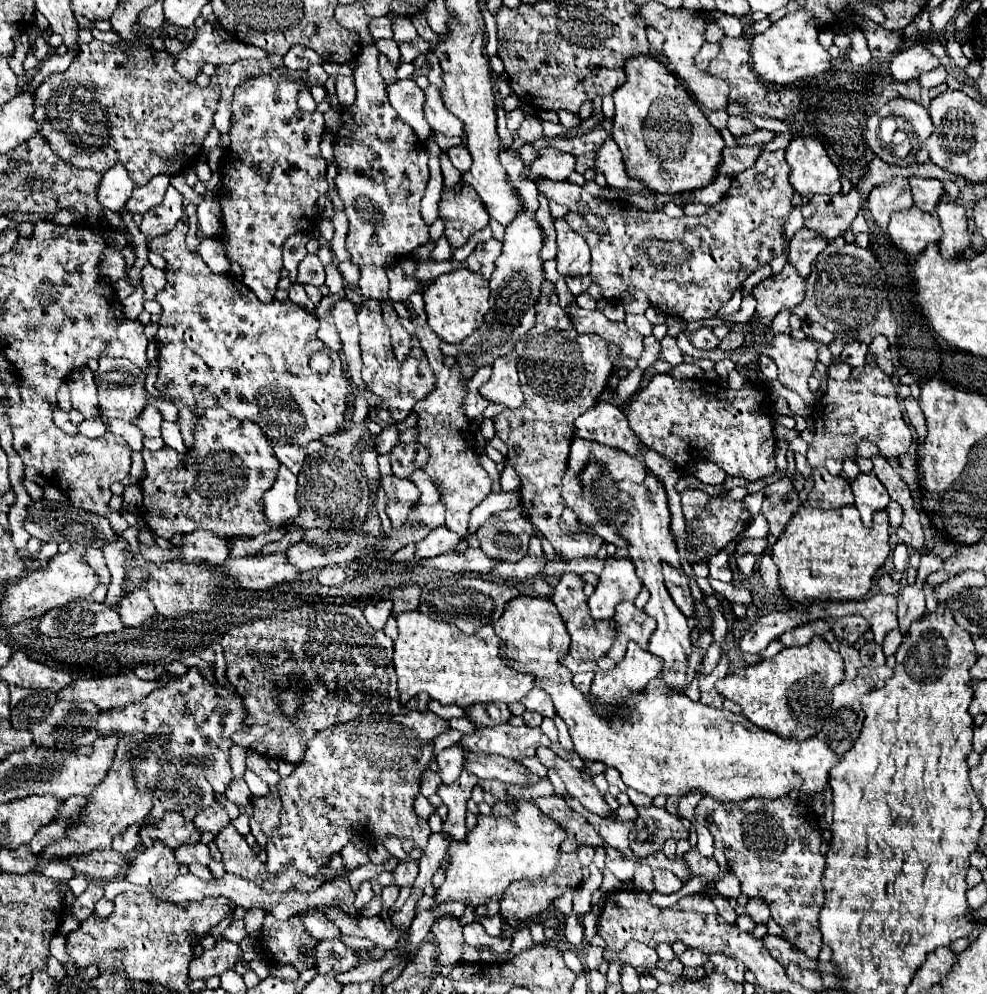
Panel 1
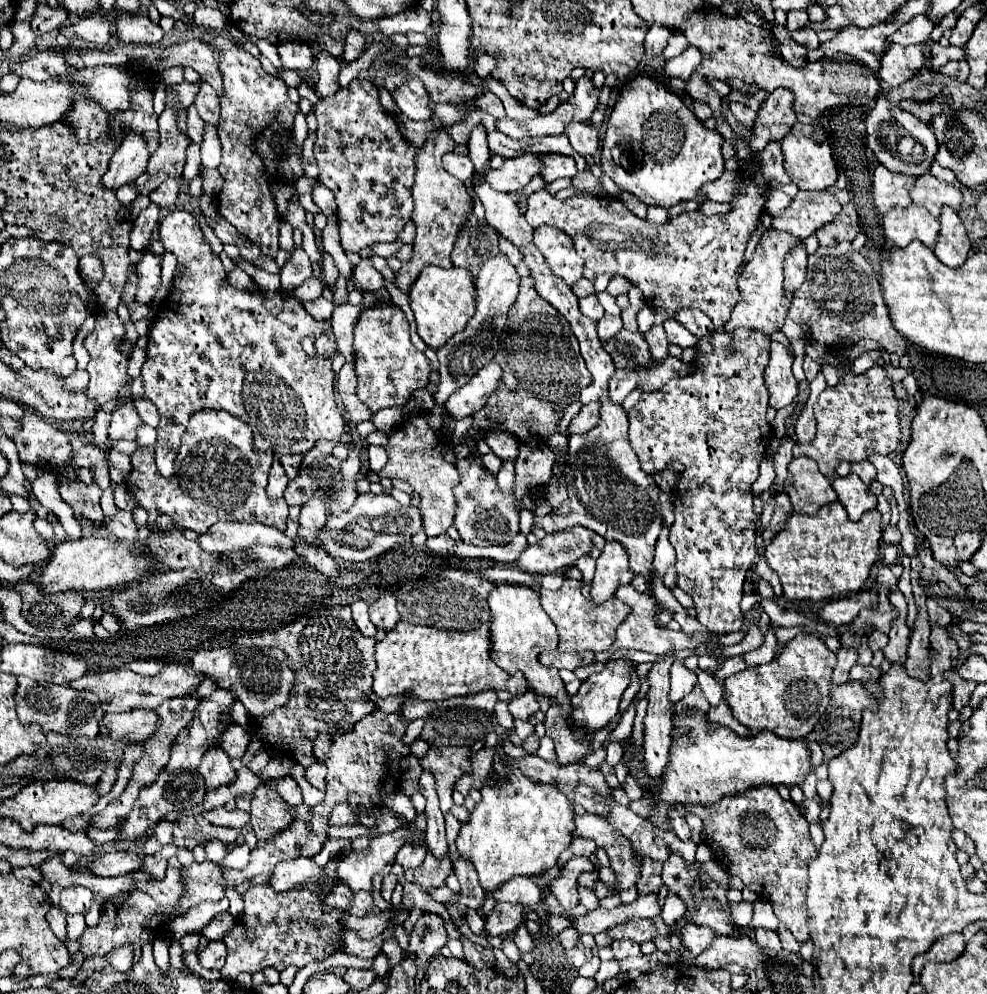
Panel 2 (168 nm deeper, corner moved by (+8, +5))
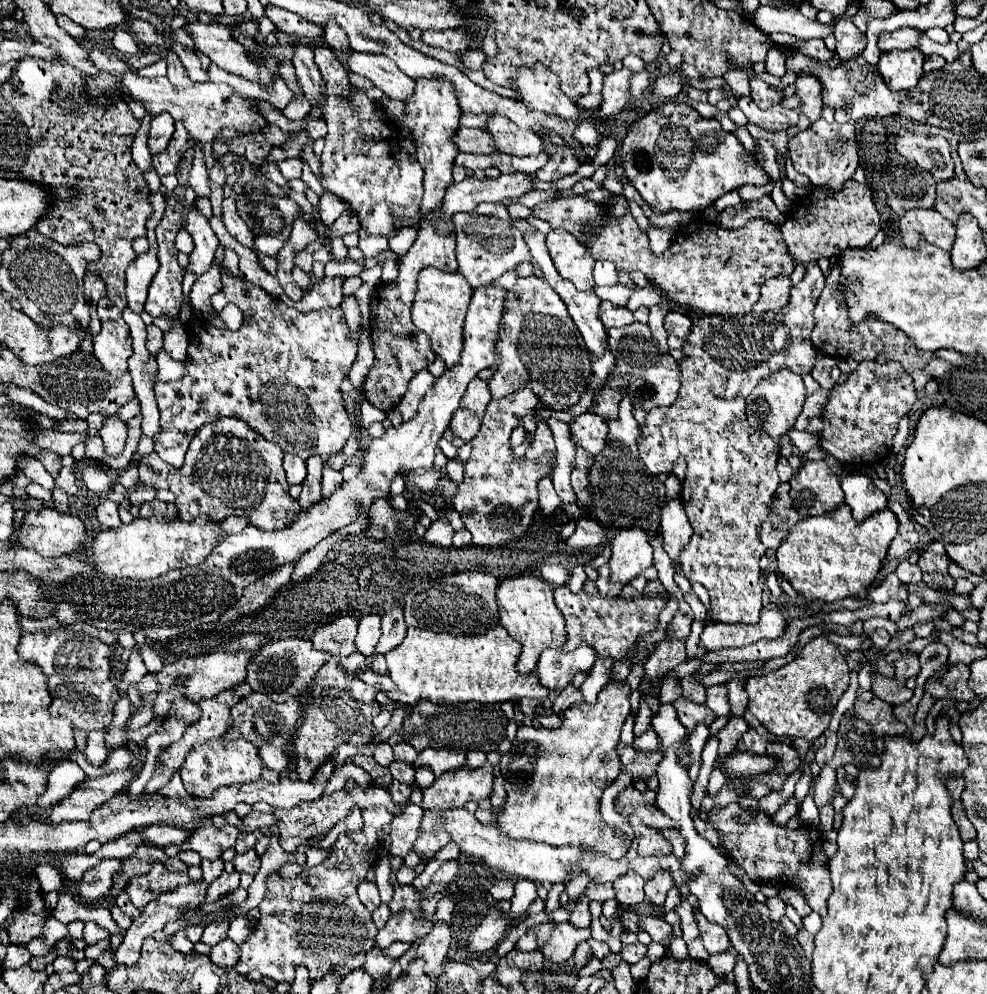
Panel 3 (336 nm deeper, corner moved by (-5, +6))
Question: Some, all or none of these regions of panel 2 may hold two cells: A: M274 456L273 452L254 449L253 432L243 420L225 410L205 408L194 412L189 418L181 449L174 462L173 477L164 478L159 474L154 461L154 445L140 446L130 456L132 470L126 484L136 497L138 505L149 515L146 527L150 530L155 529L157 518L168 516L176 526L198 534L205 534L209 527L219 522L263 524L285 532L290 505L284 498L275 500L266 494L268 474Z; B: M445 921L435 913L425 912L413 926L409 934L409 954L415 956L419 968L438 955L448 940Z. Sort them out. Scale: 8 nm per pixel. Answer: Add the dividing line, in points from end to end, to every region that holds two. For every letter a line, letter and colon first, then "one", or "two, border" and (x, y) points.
A: one
B: one

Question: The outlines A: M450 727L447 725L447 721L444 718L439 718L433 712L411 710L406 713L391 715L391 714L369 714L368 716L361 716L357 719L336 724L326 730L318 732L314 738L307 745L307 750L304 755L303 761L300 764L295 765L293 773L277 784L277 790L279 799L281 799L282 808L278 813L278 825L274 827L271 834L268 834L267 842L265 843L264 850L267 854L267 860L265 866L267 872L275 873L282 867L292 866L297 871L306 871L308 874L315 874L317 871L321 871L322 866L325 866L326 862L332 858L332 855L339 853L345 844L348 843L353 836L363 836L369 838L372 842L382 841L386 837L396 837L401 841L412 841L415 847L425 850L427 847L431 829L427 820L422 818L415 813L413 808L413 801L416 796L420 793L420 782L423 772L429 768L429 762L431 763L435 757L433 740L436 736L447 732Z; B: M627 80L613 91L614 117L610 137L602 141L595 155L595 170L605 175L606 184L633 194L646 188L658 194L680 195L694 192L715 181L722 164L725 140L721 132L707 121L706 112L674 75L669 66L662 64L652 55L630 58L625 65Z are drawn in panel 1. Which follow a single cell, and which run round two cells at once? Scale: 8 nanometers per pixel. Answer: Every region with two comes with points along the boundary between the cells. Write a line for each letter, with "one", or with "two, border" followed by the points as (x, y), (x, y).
A: one
B: two, border (610, 137), (621, 154), (624, 171), (635, 180), (642, 181), (646, 187)

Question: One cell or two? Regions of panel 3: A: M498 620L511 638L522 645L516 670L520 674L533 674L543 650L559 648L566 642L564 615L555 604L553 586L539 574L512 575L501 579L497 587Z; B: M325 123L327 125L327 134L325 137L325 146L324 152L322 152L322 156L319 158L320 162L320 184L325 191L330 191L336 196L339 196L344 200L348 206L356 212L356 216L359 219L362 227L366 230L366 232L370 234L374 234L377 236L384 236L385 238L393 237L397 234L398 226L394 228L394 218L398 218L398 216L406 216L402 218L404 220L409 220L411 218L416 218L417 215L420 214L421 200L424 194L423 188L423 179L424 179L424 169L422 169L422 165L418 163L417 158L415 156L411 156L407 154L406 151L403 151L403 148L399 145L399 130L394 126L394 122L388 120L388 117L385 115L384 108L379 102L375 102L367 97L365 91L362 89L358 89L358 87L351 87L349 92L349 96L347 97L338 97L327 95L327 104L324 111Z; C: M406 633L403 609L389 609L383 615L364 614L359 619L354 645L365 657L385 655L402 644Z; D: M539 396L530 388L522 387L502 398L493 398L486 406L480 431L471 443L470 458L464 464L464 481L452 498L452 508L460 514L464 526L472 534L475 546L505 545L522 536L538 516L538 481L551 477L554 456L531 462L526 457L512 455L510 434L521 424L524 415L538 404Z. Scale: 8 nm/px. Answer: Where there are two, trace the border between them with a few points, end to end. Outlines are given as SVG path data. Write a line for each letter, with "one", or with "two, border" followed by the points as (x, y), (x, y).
A: one
B: one
C: two, border (381, 615), (380, 634), (375, 644), (374, 653)
D: one

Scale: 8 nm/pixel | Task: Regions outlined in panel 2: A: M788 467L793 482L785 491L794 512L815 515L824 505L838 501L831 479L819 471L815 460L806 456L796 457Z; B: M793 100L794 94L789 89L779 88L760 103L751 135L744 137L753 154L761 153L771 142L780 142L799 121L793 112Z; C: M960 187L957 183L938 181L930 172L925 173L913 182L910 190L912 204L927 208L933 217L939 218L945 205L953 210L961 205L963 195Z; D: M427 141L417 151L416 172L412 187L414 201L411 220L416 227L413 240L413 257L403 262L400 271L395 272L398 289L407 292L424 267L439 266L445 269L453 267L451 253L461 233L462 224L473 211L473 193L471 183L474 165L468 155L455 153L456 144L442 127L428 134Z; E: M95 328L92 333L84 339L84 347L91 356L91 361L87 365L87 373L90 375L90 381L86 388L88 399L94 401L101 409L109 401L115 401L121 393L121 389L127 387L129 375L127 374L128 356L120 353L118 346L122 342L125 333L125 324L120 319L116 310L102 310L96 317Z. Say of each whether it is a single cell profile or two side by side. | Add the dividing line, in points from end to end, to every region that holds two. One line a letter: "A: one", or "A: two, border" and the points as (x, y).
A: one
B: one
C: one
D: two, border (452, 151), (448, 150), (442, 156), (442, 166), (450, 174), (468, 184)
E: one

